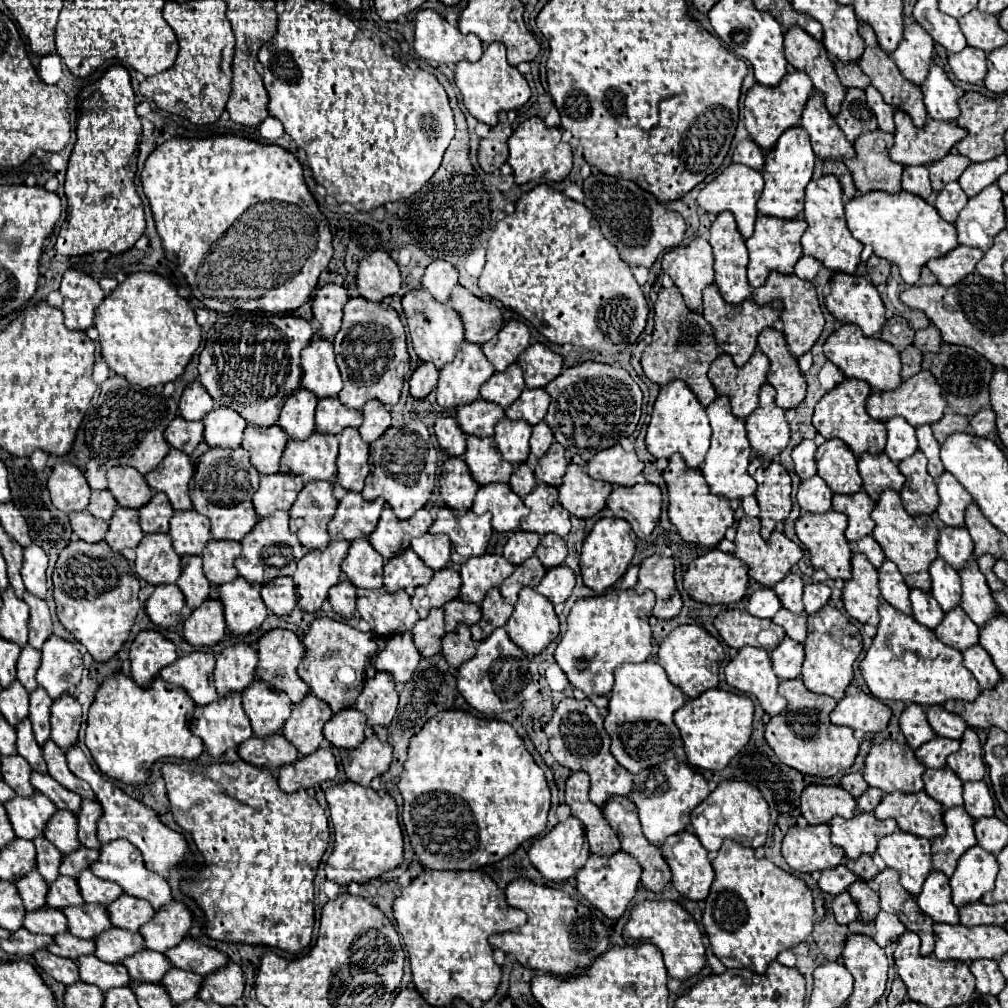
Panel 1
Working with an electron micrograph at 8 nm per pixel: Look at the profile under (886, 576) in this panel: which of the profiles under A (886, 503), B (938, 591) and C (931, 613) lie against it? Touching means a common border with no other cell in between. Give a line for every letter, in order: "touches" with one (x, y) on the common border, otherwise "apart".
A: touches (899, 571)
B: apart
C: touches (910, 602)

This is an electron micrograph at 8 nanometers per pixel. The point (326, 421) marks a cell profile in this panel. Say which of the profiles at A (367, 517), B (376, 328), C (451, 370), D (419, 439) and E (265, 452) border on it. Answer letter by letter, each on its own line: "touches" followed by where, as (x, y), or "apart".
A: apart
B: touches (347, 406)
C: apart
D: apart
E: apart

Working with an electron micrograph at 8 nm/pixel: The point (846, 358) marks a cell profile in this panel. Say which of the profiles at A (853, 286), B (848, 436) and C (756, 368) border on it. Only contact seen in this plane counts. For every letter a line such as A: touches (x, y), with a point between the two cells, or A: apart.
A: touches (861, 329)
B: touches (860, 379)
C: apart

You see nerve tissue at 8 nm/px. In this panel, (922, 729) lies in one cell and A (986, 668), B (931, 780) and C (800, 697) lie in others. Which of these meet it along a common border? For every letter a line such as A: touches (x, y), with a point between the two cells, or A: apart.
A: apart
B: apart
C: apart

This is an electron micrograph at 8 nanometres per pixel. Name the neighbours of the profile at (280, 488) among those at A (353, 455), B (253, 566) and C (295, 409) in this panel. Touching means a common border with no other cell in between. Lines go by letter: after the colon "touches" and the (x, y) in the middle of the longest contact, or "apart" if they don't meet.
A: apart
B: touches (274, 511)
C: apart

